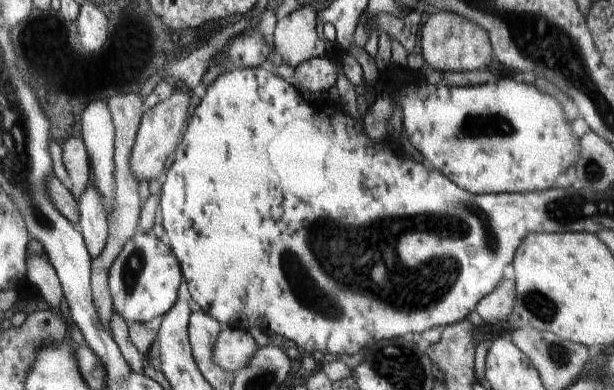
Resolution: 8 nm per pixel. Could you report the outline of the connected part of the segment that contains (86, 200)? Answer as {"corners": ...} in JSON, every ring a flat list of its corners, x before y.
{"corners":[[90,181,79,196,79,230,91,261,95,260,107,246,108,217,105,206,99,200,97,188]]}

